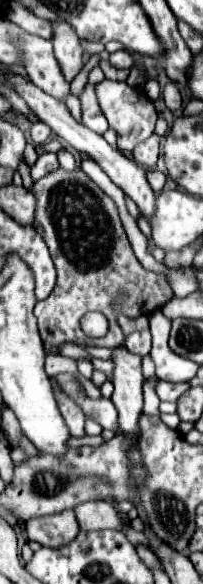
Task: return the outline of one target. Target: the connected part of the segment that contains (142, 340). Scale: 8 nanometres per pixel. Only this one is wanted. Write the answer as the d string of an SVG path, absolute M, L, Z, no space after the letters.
M137 330L137 332L131 332L127 338L125 338L125 348L133 354L139 354L139 356L147 356L149 350L151 350L151 334L149 330Z

